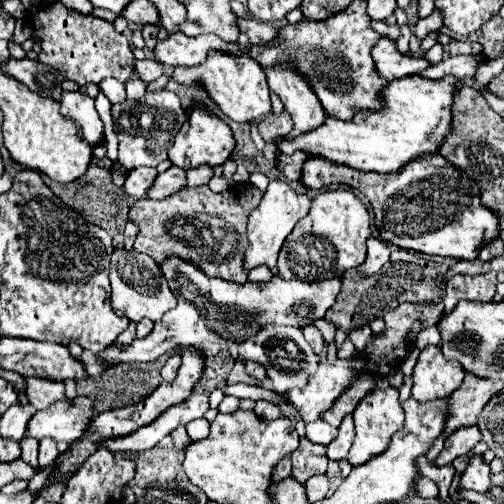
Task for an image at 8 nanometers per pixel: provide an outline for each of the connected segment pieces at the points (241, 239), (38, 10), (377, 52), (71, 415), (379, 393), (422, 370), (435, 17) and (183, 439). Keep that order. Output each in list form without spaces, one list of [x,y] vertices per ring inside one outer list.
[[[208,185],[200,187],[188,187],[182,193],[176,193],[174,197],[166,197],[162,201],[154,199],[138,199],[130,209],[130,221],[138,227],[138,235],[134,241],[134,251],[150,255],[158,265],[162,265],[168,257],[176,255],[182,261],[194,265],[208,277],[220,277],[232,283],[246,283],[248,273],[242,269],[242,251],[246,247],[246,221],[248,213],[260,203],[262,191],[254,185],[236,185],[224,193],[210,191]]]
[[[60,1],[36,3],[28,9],[24,21],[32,29],[32,39],[40,43],[42,53],[38,59],[62,73],[64,79],[72,79],[78,85],[100,83],[106,77],[114,77],[126,83],[134,75],[134,55],[126,35],[116,33],[114,25],[94,15],[82,15],[64,7]]]
[[[380,37],[380,41],[372,49],[372,59],[374,59],[374,69],[380,77],[386,81],[394,81],[398,77],[406,75],[416,75],[418,71],[426,69],[430,63],[422,57],[408,57],[398,53],[396,43],[390,37]]]
[[[88,397],[60,399],[44,411],[38,411],[28,425],[28,435],[72,443],[82,437],[94,415],[94,403]]]
[[[386,387],[386,389],[376,389],[374,393],[370,393],[366,399],[362,399],[354,411],[354,425],[356,425],[356,439],[348,451],[348,463],[352,467],[362,465],[366,461],[370,461],[372,457],[384,453],[390,445],[390,437],[402,427],[404,421],[404,413],[398,401],[398,389],[394,387]]]
[[[436,345],[426,347],[414,367],[412,397],[416,401],[434,401],[450,397],[462,383],[464,369],[458,361],[446,361]]]
[[[434,11],[430,17],[416,21],[416,25],[414,25],[414,37],[422,41],[426,35],[430,35],[430,33],[438,31],[440,27],[442,27],[442,15]]]
[[[178,426],[175,430],[170,434],[172,435],[173,443],[175,447],[179,450],[184,451],[188,445],[192,442],[189,438],[189,435],[186,431],[185,426]]]

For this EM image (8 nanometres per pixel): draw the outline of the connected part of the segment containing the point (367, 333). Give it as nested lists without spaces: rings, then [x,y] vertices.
[[[365,325],[359,329],[353,329],[348,333],[349,339],[358,351],[363,351],[368,339],[372,336],[369,325]]]

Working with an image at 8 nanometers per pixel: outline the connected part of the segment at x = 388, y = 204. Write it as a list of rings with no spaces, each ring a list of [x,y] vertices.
[[[438,153],[418,157],[388,175],[364,173],[346,165],[330,163],[322,157],[310,157],[302,165],[300,183],[308,189],[342,183],[358,189],[374,209],[380,239],[400,249],[412,249],[436,257],[474,259],[482,245],[498,237],[498,219],[480,203],[478,185]]]

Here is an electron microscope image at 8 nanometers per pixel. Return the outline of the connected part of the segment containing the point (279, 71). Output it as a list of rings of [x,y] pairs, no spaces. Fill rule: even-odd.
[[[290,63],[262,67],[262,71],[266,73],[270,89],[278,93],[294,121],[292,135],[312,131],[326,119],[326,113],[316,93],[312,93],[310,83],[300,73],[296,73],[296,69],[290,67]]]

